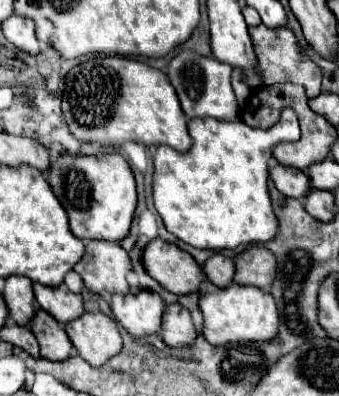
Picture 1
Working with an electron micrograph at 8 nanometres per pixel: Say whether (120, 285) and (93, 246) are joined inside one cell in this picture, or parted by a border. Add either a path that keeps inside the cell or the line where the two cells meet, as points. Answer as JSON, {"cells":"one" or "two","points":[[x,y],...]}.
{"cells":"one","points":[[116,259]]}

